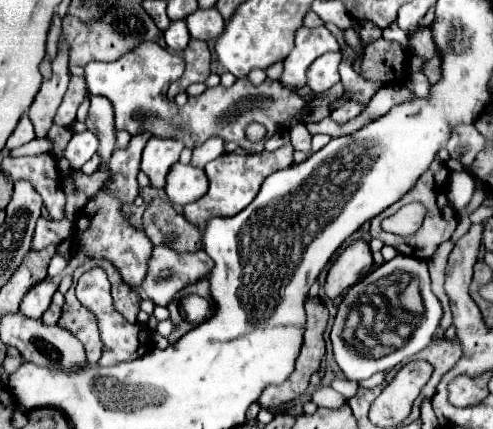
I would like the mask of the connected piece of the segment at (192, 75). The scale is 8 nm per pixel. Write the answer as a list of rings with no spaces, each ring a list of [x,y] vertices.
[[[192,39],[186,47],[185,71],[182,76],[170,85],[168,89],[168,99],[174,99],[178,93],[184,93],[188,89],[188,85],[198,83],[198,81],[206,81],[210,75],[210,49],[208,43],[204,41],[196,41]]]

